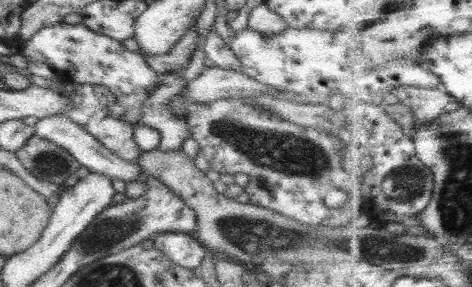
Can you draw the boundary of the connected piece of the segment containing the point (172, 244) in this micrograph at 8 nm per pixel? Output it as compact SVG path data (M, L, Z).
M165 232L159 234L153 242L155 248L165 253L175 264L187 269L199 269L207 253L207 249L194 234Z

